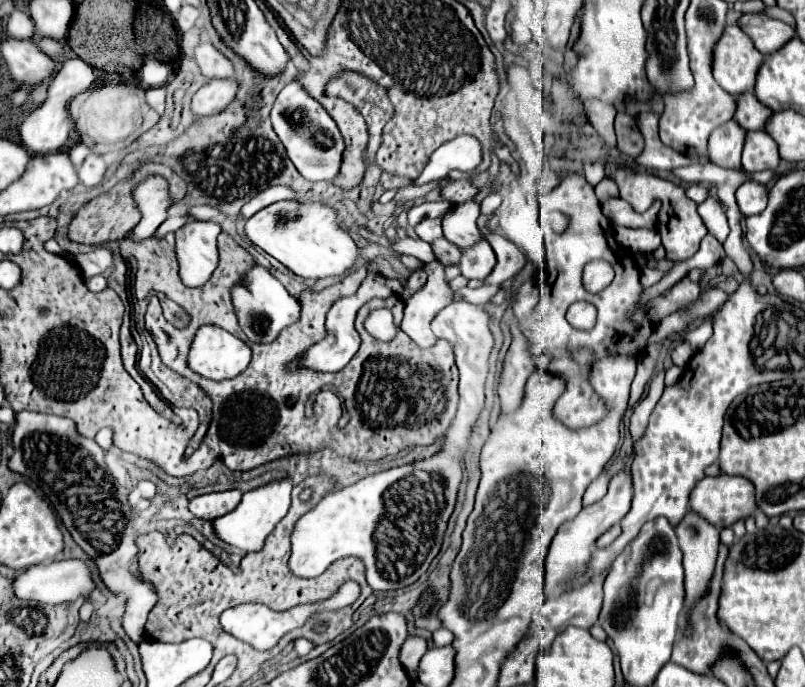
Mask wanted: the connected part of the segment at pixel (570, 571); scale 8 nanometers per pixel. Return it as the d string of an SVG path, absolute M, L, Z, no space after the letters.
M619 471L611 479L609 491L601 501L597 501L589 507L583 507L581 513L573 521L567 521L561 525L561 529L557 531L557 535L551 543L551 549L549 549L549 555L545 561L545 595L565 593L561 589L561 587L565 587L565 581L569 581L577 571L583 571L587 567L587 561L591 559L591 553L593 553L595 539L627 515L627 511L631 509L631 497L633 497L631 475L627 471Z

